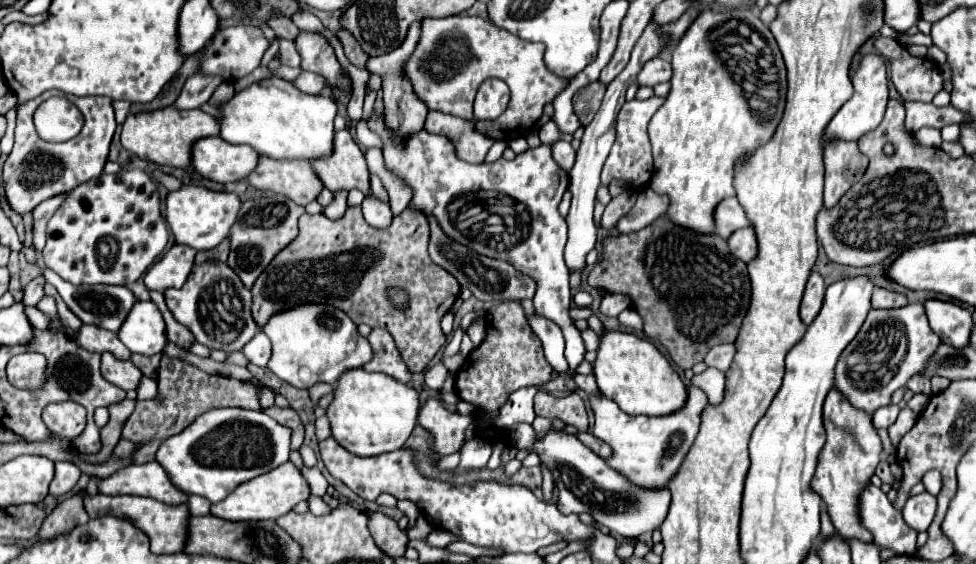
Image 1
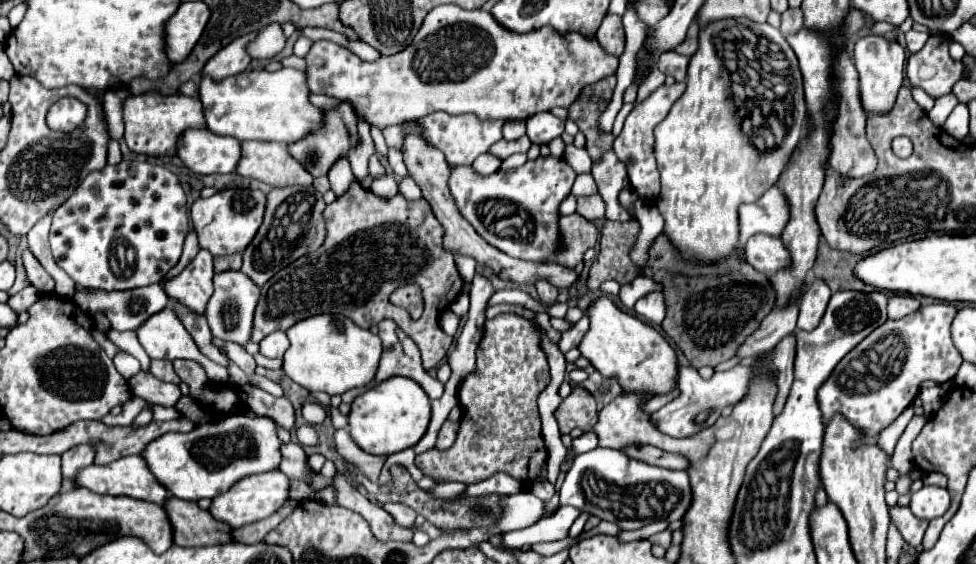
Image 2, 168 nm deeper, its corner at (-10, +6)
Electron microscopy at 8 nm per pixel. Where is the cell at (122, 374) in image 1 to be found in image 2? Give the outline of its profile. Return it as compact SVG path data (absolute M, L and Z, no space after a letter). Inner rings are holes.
M139 372L137 376L133 376L129 380L129 388L133 394L141 396L143 400L155 406L175 406L177 400L181 398L177 384L161 382L153 374L145 374L145 372Z

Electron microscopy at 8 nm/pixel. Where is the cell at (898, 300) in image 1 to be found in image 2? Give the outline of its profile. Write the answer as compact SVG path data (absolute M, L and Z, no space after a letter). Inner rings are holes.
M891 296L889 298L889 318L897 320L907 314L913 314L919 310L919 300L913 296Z

